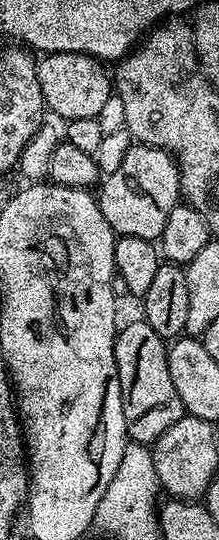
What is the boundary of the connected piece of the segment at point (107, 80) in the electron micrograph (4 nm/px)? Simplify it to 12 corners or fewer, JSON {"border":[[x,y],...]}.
{"border":[[48,52],[33,75],[60,121],[99,118],[113,100],[104,61]]}

